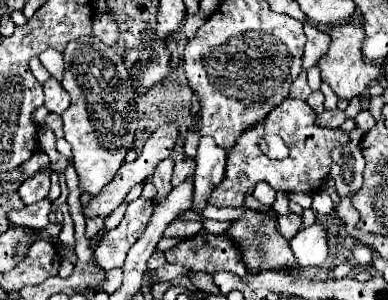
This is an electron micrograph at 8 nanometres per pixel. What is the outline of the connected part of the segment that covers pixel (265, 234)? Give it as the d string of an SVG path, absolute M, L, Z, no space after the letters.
M246 210L244 216L228 228L228 234L238 242L240 252L244 252L244 262L248 270L276 270L276 266L294 266L294 254L288 240L278 232L278 222L274 222L266 212Z

